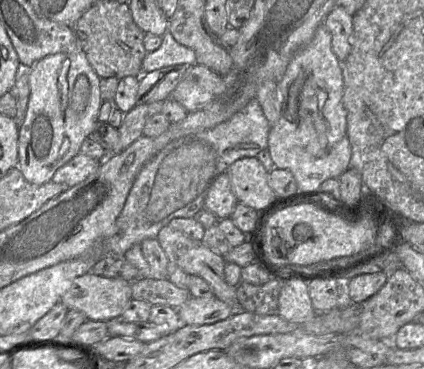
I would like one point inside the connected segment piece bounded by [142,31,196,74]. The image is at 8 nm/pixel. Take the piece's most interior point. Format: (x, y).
(170, 53)

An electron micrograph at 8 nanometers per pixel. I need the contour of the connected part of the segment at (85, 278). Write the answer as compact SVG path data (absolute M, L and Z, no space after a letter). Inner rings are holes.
M88 272L73 280L60 302L83 312L88 320L109 321L122 316L131 300L132 282Z

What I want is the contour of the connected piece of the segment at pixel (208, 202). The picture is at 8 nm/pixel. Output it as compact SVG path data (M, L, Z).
M223 172L211 184L204 200L204 208L220 220L229 218L237 204L238 200L232 191L230 178L227 172Z

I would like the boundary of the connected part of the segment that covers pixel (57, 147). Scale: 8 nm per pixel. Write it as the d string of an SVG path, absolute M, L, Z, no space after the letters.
M84 51L56 53L37 61L28 69L30 95L26 114L19 124L18 166L25 179L36 185L52 180L56 170L80 153L83 141L94 129L102 103L101 78L87 60Z

